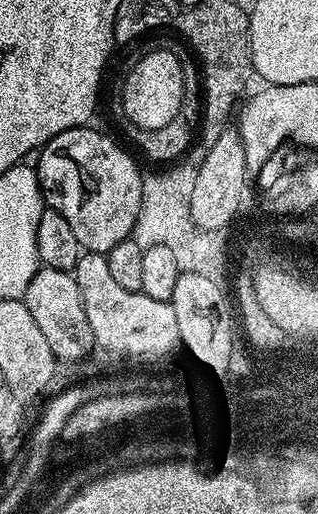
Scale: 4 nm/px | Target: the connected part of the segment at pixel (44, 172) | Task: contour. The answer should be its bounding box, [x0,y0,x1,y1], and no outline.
[38,125,143,254]

